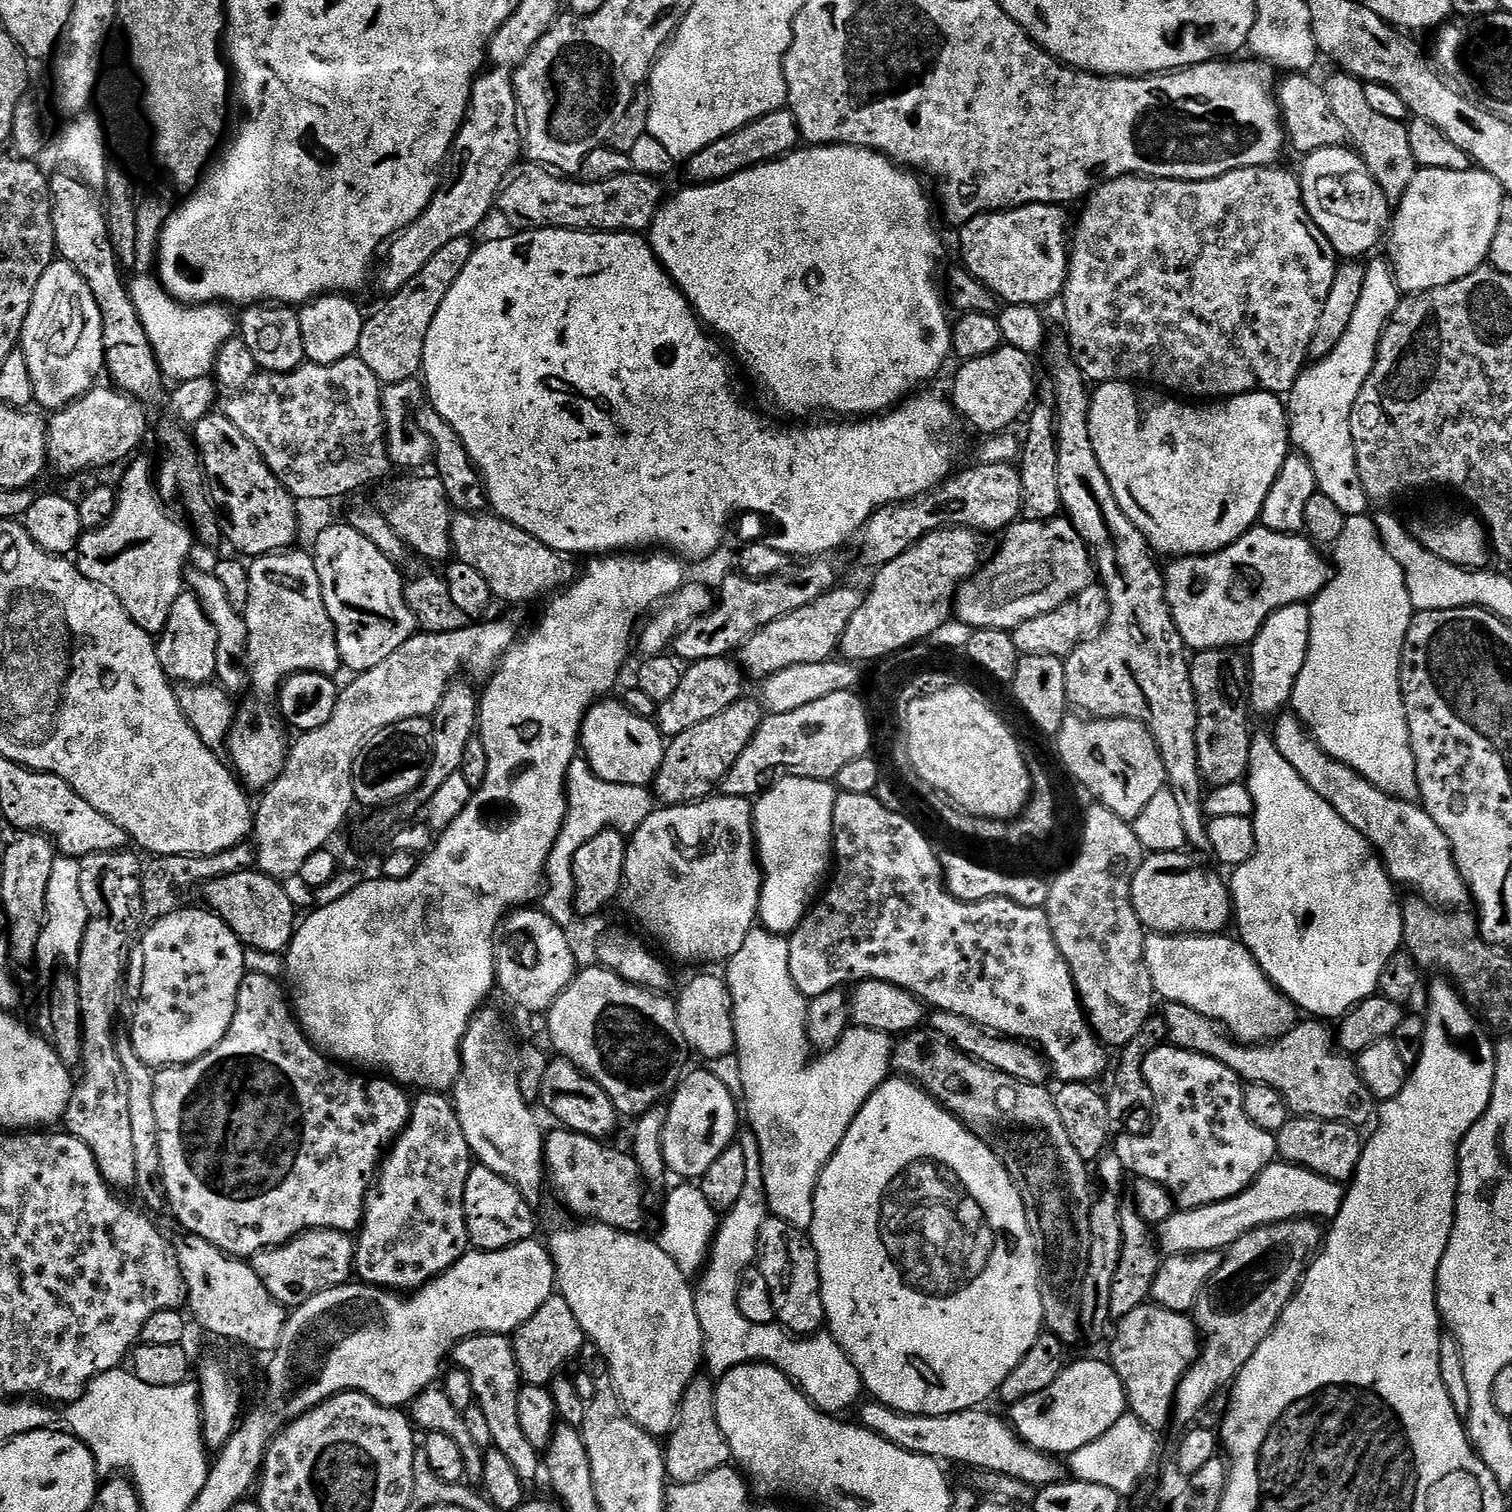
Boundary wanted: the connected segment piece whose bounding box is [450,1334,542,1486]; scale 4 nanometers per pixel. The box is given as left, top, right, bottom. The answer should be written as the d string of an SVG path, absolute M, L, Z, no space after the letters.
M504 1334L472 1336L452 1349L450 1360L467 1374L474 1386L475 1403L480 1405L490 1425L492 1447L506 1454L506 1459L514 1465L514 1470L518 1470L518 1478L524 1485L532 1486L536 1475L542 1472L542 1452L526 1438L522 1422L518 1420L518 1394L522 1387L522 1377L511 1339Z

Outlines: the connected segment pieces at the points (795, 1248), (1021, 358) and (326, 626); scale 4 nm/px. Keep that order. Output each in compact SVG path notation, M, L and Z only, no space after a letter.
M769 1215L760 1227L755 1263L770 1286L770 1298L774 1298L774 1310L780 1327L801 1338L817 1335L825 1327L826 1321L818 1258L811 1235L803 1228L796 1228L782 1218Z
M1002 346L994 350L994 354L986 354L986 358L974 358L965 360L959 365L960 369L956 372L956 381L952 384L952 396L950 403L961 417L969 425L972 424L983 434L1004 434L1009 431L1008 428L1016 419L1023 417L1029 411L1034 397L1038 392L1038 383L1036 384L1036 372L1032 369L1034 363L1033 357L1028 356L1022 350Z
M296 551L257 556L248 568L250 602L243 614L248 631L250 688L260 700L271 696L273 699L284 681L295 672L336 674L342 668L336 626L323 601L315 562L307 551Z

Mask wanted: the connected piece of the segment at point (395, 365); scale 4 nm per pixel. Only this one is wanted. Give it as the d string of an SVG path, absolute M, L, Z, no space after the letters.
M467 236L454 238L447 246L442 246L402 290L398 290L384 304L381 312L369 315L364 321L362 342L358 353L360 360L374 370L381 385L397 384L407 380L415 380L421 375L424 367L424 351L426 350L426 330L430 330L430 322L434 322L434 314L438 314L438 306L450 294L450 286L458 282L458 274L466 270L466 262L470 262L474 251L473 241Z

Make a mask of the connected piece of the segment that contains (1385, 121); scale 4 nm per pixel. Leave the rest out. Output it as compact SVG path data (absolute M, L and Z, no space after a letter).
M1343 70L1335 74L1337 76L1330 77L1326 82L1323 81L1322 87L1330 110L1340 123L1341 133L1362 158L1362 162L1366 162L1374 182L1388 196L1389 201L1399 201L1400 197L1406 194L1410 182L1418 171L1416 159L1410 151L1407 123L1394 118L1385 118L1374 111L1366 102L1365 81L1358 80Z

